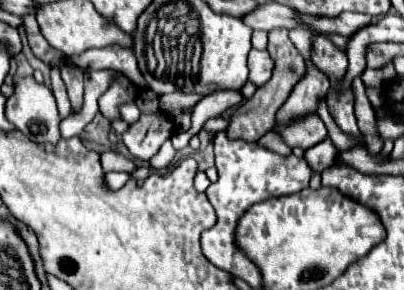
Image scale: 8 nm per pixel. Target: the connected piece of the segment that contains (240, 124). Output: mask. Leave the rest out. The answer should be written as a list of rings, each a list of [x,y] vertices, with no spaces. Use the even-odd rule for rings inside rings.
[[[275,28],[273,32],[269,32],[269,46],[267,46],[271,58],[275,60],[275,70],[273,70],[273,78],[269,82],[265,82],[263,86],[259,86],[255,90],[255,94],[245,100],[241,106],[237,106],[229,118],[229,126],[227,126],[227,136],[229,140],[249,140],[249,142],[257,142],[265,132],[269,132],[269,128],[275,122],[275,114],[281,108],[281,104],[287,100],[289,92],[293,90],[293,86],[297,84],[297,80],[305,74],[305,62],[299,56],[299,52],[295,50],[295,46],[291,44],[291,40],[287,38],[285,28]]]

